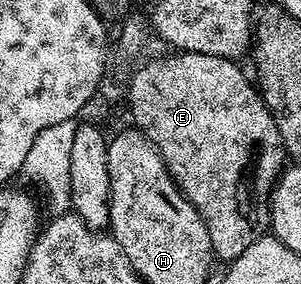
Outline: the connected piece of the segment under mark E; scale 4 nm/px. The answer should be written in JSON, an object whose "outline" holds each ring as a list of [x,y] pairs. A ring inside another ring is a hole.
{"outline":[[[185,50],[171,54],[173,55],[159,55],[156,59],[149,60],[148,63],[143,61],[136,66],[131,84],[128,87],[125,103],[126,106],[131,106],[131,119],[135,122],[132,124],[142,131],[146,139],[155,146],[157,153],[161,153],[161,157],[171,174],[171,179],[183,190],[183,196],[195,206],[201,221],[205,221],[205,229],[209,229],[209,241],[214,258],[232,261],[241,257],[241,253],[245,253],[245,249],[249,249],[249,245],[253,245],[253,241],[257,241],[263,235],[268,234],[271,226],[271,201],[275,184],[285,167],[285,162],[283,163],[285,152],[281,133],[277,129],[277,121],[272,117],[267,104],[263,102],[262,94],[253,86],[252,80],[250,83],[243,76],[243,71],[238,67],[239,63],[236,60],[221,56],[206,56],[205,53]]]}

